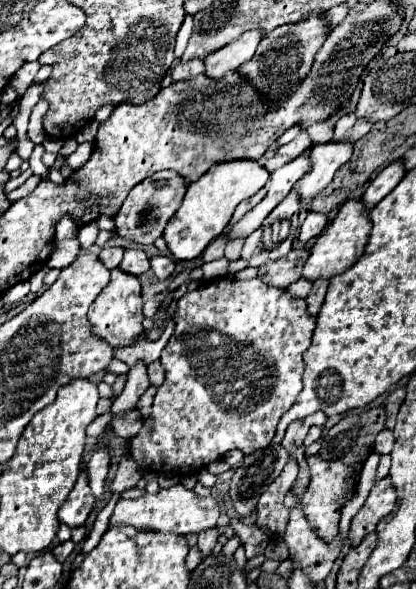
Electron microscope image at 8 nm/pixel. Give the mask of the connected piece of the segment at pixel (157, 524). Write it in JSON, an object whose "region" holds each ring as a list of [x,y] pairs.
{"region":[[[177,484],[173,488],[159,490],[155,494],[143,494],[137,500],[119,500],[111,516],[113,524],[131,524],[135,528],[147,528],[153,532],[177,532],[177,534],[199,534],[217,524],[219,500],[213,496],[199,498],[193,490]]]}

